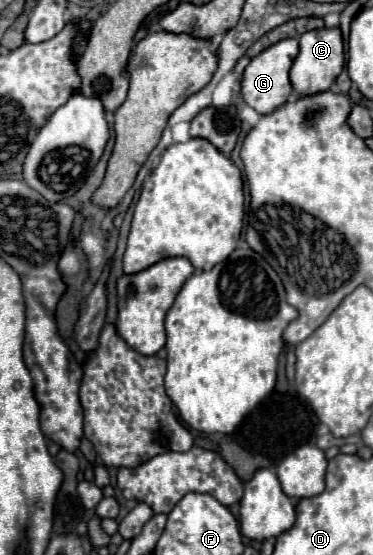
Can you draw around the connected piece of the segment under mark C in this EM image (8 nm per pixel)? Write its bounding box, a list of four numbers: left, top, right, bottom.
[291,26,345,94]

